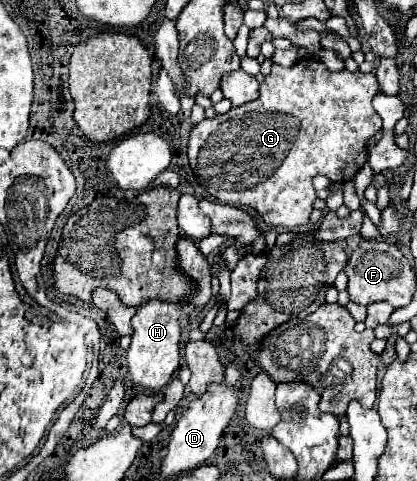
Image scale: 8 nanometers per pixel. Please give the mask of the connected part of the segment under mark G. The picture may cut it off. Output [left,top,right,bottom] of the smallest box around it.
[188,57,382,227]

